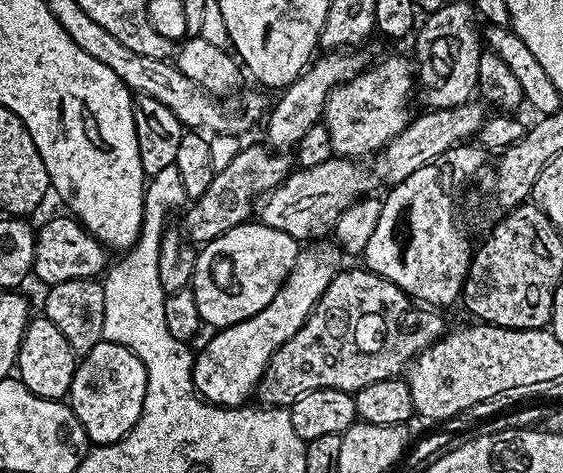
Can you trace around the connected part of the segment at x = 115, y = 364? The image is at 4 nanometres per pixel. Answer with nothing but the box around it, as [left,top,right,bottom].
[69,339,145,445]

